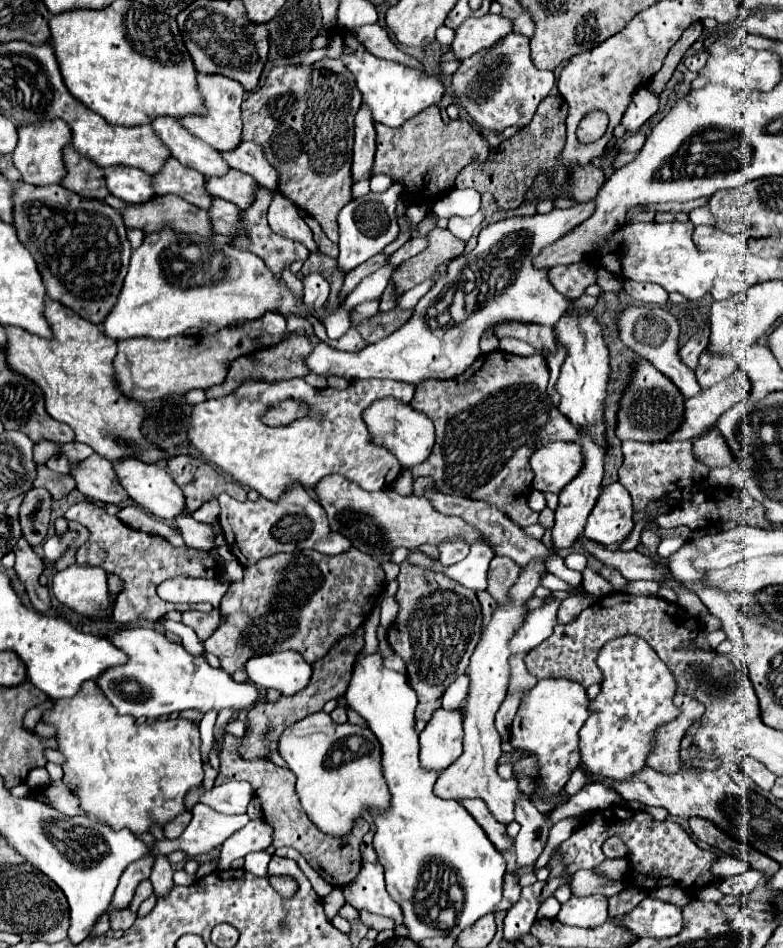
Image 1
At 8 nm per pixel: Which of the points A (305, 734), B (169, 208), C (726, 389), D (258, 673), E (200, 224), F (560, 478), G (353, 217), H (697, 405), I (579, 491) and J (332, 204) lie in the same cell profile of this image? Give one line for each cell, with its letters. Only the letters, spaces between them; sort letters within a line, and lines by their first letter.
A
B E
C H
D
F
G
I
J

